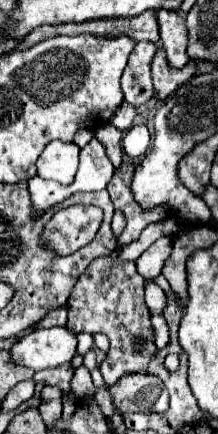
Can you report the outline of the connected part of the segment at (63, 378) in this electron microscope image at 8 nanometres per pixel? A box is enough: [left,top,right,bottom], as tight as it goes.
[35,368,75,400]

